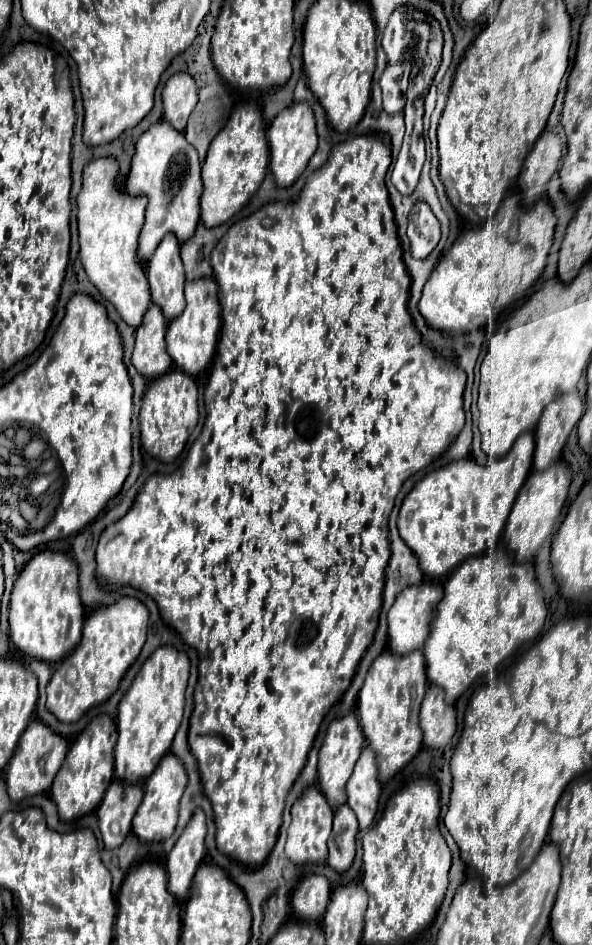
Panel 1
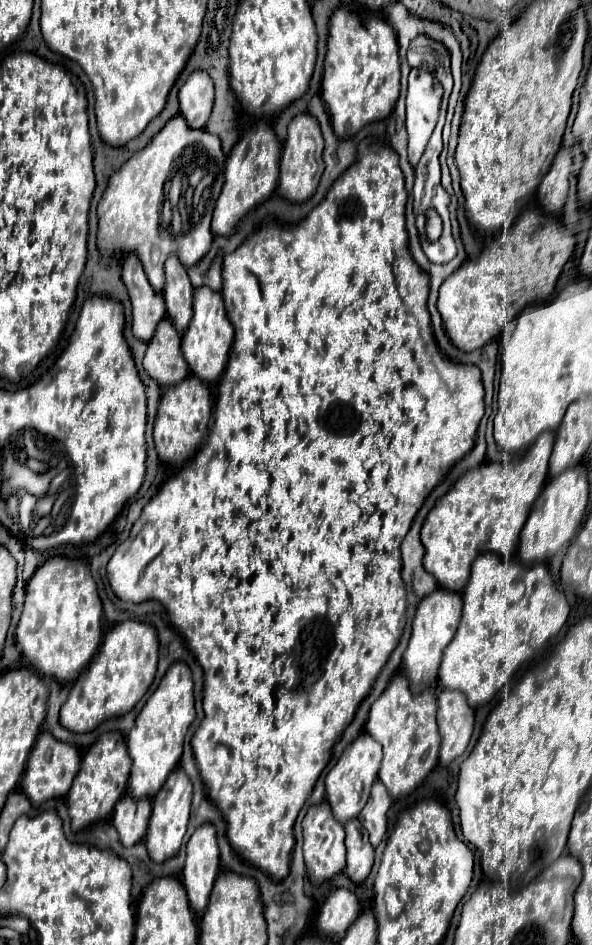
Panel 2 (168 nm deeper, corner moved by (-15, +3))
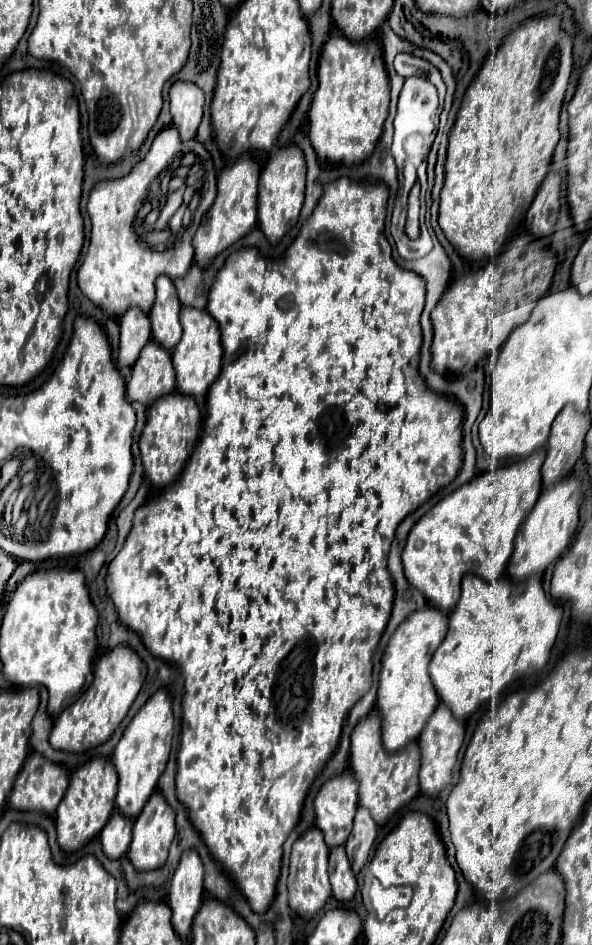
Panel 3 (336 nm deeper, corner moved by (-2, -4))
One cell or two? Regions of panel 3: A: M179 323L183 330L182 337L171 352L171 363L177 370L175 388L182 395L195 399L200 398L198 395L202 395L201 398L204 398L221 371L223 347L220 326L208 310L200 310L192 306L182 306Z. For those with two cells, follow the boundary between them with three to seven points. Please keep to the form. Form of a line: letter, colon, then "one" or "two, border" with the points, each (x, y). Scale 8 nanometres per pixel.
A: one

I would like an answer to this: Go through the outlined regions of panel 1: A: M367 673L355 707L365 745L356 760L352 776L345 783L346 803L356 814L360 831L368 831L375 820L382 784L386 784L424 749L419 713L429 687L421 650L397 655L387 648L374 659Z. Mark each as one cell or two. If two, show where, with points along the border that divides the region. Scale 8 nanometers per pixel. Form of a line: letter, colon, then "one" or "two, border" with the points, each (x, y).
A: two, border (365, 742), (375, 753), (378, 780), (381, 784)

